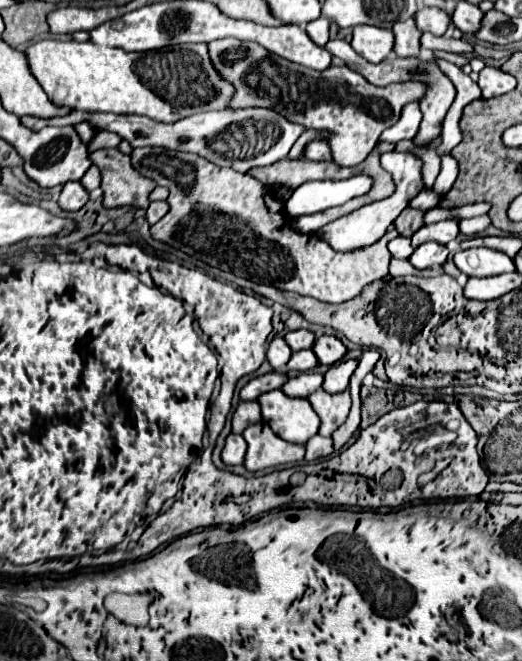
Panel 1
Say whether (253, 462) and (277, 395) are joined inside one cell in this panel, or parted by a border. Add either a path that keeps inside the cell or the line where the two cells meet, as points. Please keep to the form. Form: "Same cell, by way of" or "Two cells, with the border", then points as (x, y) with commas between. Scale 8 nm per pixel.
Two cells, with the border (262, 422), (267, 423), (281, 439), (289, 441), (289, 443), (305, 446)

